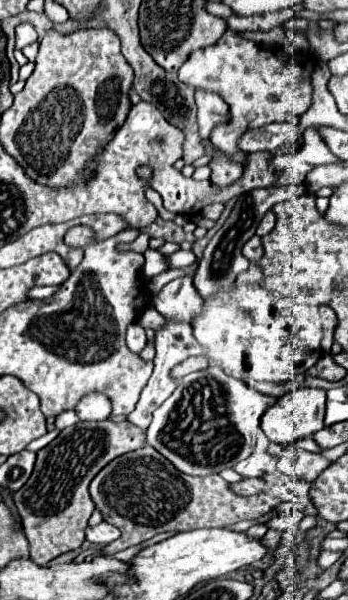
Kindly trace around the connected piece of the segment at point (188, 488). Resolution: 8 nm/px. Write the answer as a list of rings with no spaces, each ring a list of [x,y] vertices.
[[[149,445],[113,459],[103,471],[97,473],[97,477],[91,481],[89,491],[95,507],[101,509],[103,519],[121,531],[121,537],[117,541],[101,549],[103,555],[115,555],[165,531],[183,533],[199,527],[233,525],[245,519],[255,521],[267,515],[281,502],[290,501],[291,495],[273,485],[267,485],[267,491],[251,497],[235,495],[229,491],[229,485],[221,475],[185,475]]]

